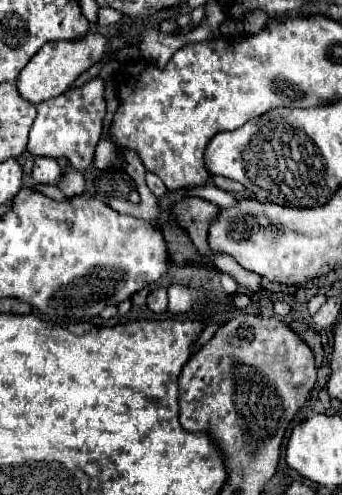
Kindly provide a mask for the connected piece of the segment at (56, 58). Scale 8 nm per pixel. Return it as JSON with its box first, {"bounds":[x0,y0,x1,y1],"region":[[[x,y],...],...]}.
{"bounds":[16,32,108,104],"region":[[[88,32],[86,36],[76,38],[76,40],[58,40],[58,42],[44,44],[32,56],[32,60],[26,64],[26,68],[20,72],[20,76],[16,80],[20,94],[32,104],[40,104],[44,100],[60,96],[74,84],[74,80],[84,70],[88,70],[92,64],[96,64],[104,56],[106,44],[108,44],[108,40],[98,32]]]}

